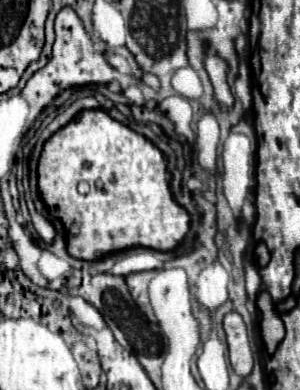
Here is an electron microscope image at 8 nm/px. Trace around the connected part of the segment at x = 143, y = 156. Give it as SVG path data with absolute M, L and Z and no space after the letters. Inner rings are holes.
M102 109L82 111L78 119L74 117L44 143L38 163L38 187L50 213L62 221L66 229L66 249L76 259L98 261L110 253L130 247L172 251L190 229L188 211L174 201L170 191L166 155L150 139L112 119ZM80 181L86 181L90 185L90 191L86 195L80 195L76 189Z

